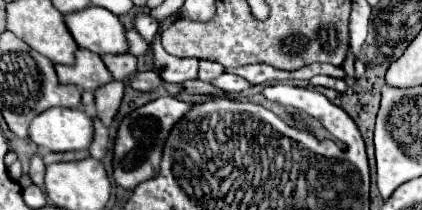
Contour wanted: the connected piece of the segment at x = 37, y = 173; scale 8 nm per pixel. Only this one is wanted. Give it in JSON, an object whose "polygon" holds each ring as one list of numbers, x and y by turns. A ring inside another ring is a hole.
{"polygon":[[34,155,30,161,30,179,40,189,44,189,44,171,46,171,46,167,42,163,42,155]]}

